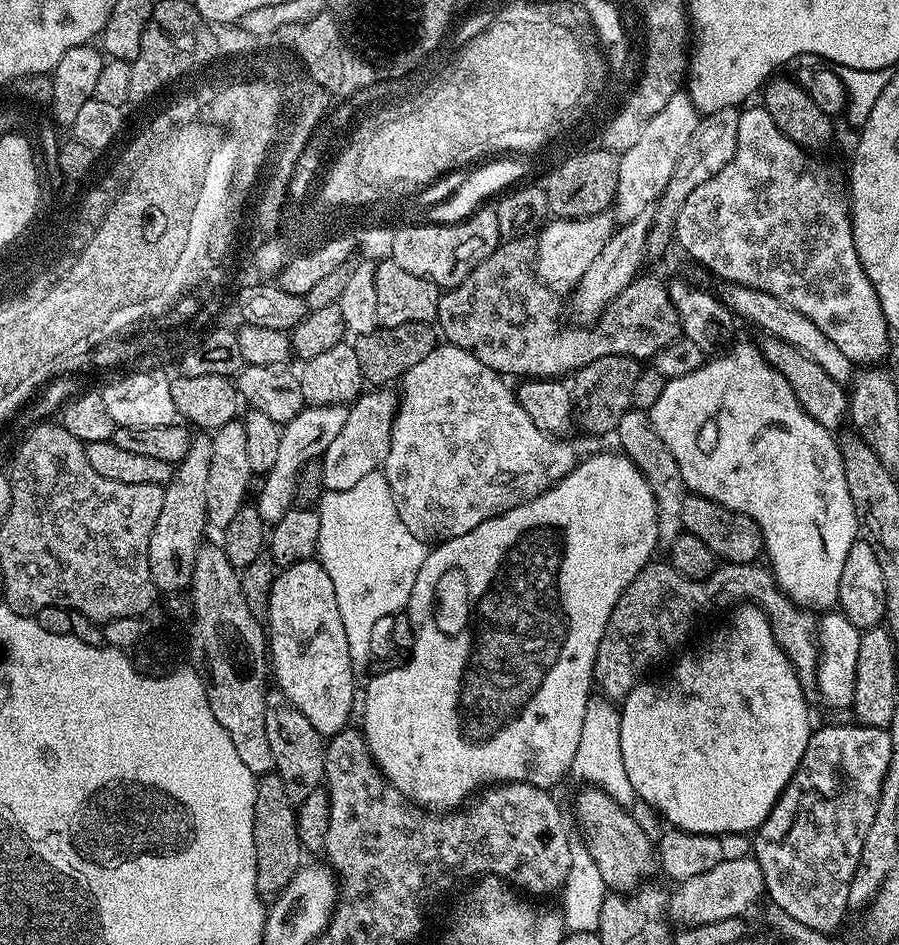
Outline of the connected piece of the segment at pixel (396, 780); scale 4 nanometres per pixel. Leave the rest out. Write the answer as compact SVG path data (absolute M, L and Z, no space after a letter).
M623 451L616 452L600 452L597 456L592 456L589 460L581 459L575 468L570 470L570 474L566 474L566 478L562 478L560 483L554 485L550 490L546 490L542 495L535 496L532 500L527 500L525 504L514 506L510 510L506 510L501 516L492 516L486 522L482 522L478 526L474 526L474 530L470 530L466 534L462 534L453 540L443 541L431 549L426 558L426 562L422 562L422 566L418 570L418 578L414 578L414 590L408 599L406 615L410 618L412 629L414 630L414 646L410 655L403 661L401 668L392 668L389 672L384 672L381 676L376 676L368 684L368 689L363 689L362 704L364 700L364 724L362 723L362 731L364 739L368 742L368 748L372 751L372 756L376 759L376 765L380 771L384 773L384 777L392 783L396 789L401 792L405 798L412 801L413 804L425 810L456 810L461 807L479 789L481 786L491 785L493 782L515 782L517 784L533 784L539 788L555 789L555 784L565 775L571 773L572 763L574 762L574 754L578 754L578 742L582 738L582 722L586 722L586 706L594 692L594 662L598 654L598 642L602 642L602 634L606 630L606 622L610 622L610 614L614 610L614 606L618 602L618 598L622 598L622 594L626 590L626 586L630 586L630 582L634 582L634 578L641 572L648 563L653 559L652 551L658 548L660 544L658 534L658 506L655 504L654 490L651 489L650 482L640 472L638 466Z

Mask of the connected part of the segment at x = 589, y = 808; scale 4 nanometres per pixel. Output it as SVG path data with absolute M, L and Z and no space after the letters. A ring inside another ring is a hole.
M584 786L581 789L576 796L576 820L584 824L584 832L588 835L586 847L598 870L602 870L605 889L616 894L631 894L658 872L657 845L644 833L643 826L628 813L625 805L610 798L610 794L600 788Z

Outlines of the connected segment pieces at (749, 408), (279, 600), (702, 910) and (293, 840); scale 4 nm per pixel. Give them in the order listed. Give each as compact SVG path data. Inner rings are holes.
M736 344L725 356L720 356L717 360L705 359L704 365L698 370L665 383L658 402L654 402L650 410L650 415L654 429L670 448L679 469L682 470L682 478L689 493L710 498L730 510L744 512L750 518L754 518L754 522L758 522L764 535L766 560L768 556L767 563L772 569L772 575L780 591L802 608L831 609L838 601L838 586L842 582L842 566L846 566L846 554L850 554L850 546L858 539L858 517L854 502L850 498L850 490L846 487L846 470L842 462L840 445L837 437L829 429L814 422L814 418L810 418L810 414L802 410L790 382L786 382L786 378L782 378L782 374L778 374L778 370L770 366L770 362L766 362L763 351L757 345L755 348L752 344Z
M319 559L303 560L297 564L292 564L289 568L282 568L277 571L272 582L272 589L268 595L266 643L270 649L270 668L274 673L275 683L280 691L286 694L286 698L290 702L294 702L294 706L298 706L298 710L302 710L302 714L306 714L310 726L314 726L314 730L318 730L318 734L325 738L336 736L344 728L349 727L351 720L348 719L352 716L352 703L355 700L357 703L358 700L358 688L356 692L356 680L352 677L354 669L350 658L350 646L346 646L346 630L342 626L342 614L338 611L338 598L334 595L334 582L330 582L330 574L326 574L326 570L321 566Z
M751 855L726 858L714 866L714 870L706 870L706 874L694 874L694 878L686 878L675 885L676 893L670 896L670 916L673 921L681 920L684 926L705 924L706 922L722 922L722 918L744 916L747 908L752 908L765 895L762 866Z
M265 774L256 782L254 798L254 850L256 851L256 888L261 897L272 898L289 884L302 867L302 849L296 829L296 808L286 794L282 778Z

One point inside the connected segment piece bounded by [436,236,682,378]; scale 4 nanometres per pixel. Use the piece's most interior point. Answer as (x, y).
(502, 313)

